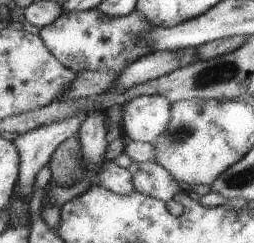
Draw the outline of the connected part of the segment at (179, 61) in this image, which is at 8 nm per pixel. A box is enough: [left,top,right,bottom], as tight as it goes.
[111,48,200,90]

